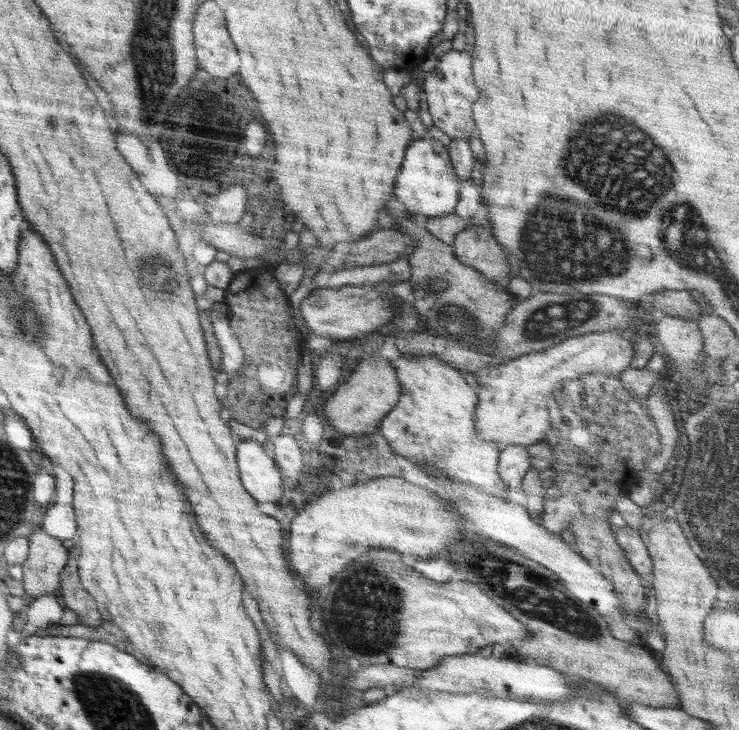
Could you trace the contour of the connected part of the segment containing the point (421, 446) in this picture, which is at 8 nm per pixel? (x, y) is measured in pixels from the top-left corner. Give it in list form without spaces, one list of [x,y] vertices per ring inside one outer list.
[[[427,353],[400,354],[398,358],[389,362],[398,377],[401,395],[396,406],[381,420],[380,430],[394,454],[399,459],[404,456],[422,466],[432,466],[436,472],[448,476],[450,480],[456,480],[456,482],[460,480],[476,488],[478,492],[500,498],[500,500],[509,500],[508,485],[498,473],[498,458],[500,458],[498,443],[486,441],[478,435],[476,425],[474,425],[478,395],[476,395],[476,390],[464,380],[461,372],[441,364],[435,356],[428,356]]]

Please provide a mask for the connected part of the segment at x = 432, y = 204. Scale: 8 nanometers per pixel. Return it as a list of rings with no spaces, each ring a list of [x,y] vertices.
[[[424,136],[411,142],[406,150],[402,170],[396,178],[396,198],[406,207],[409,214],[426,219],[448,216],[454,212],[459,199],[458,175],[452,168],[449,150],[438,140]]]

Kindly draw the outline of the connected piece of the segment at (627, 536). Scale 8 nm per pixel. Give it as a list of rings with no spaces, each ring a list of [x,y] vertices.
[[[629,525],[617,528],[616,540],[620,548],[624,550],[629,565],[638,572],[637,576],[642,578],[642,584],[651,586],[650,570],[653,565],[639,531]]]

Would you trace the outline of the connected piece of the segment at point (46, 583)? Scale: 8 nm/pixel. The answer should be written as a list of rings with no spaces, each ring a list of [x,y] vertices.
[[[36,529],[32,535],[27,536],[30,541],[30,554],[27,561],[21,566],[23,567],[24,578],[22,580],[24,591],[33,599],[46,595],[57,596],[60,590],[59,575],[66,567],[68,559],[68,549],[62,545],[62,541],[56,537],[48,535],[44,529]]]

